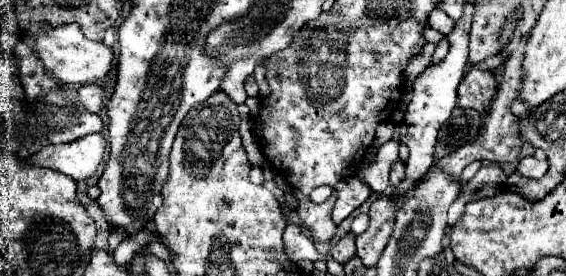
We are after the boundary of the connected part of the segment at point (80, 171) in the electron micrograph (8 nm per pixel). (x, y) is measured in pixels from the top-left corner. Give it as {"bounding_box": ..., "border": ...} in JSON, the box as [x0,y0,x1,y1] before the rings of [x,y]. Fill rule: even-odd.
{"bounding_box":[30,133,106,181],"border":[[[92,133],[66,145],[46,145],[42,151],[30,157],[30,163],[56,169],[76,181],[86,181],[102,163],[105,149],[106,141],[102,133]]]}

